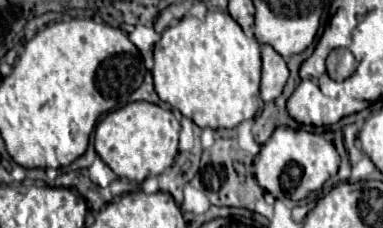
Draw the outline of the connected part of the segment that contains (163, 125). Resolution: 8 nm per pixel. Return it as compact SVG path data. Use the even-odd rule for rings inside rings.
M132 102L124 108L108 112L95 127L94 147L98 156L114 170L116 176L130 182L144 182L148 176L158 176L174 164L178 154L180 122L170 110L150 102Z

